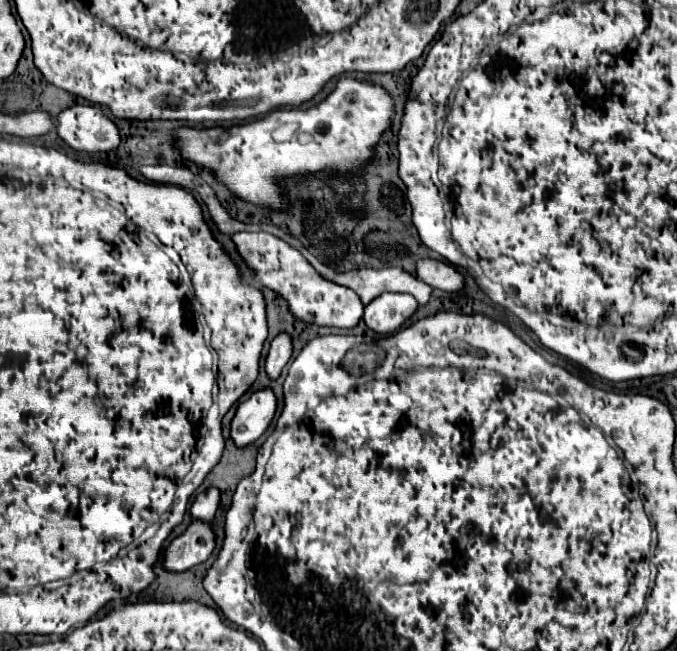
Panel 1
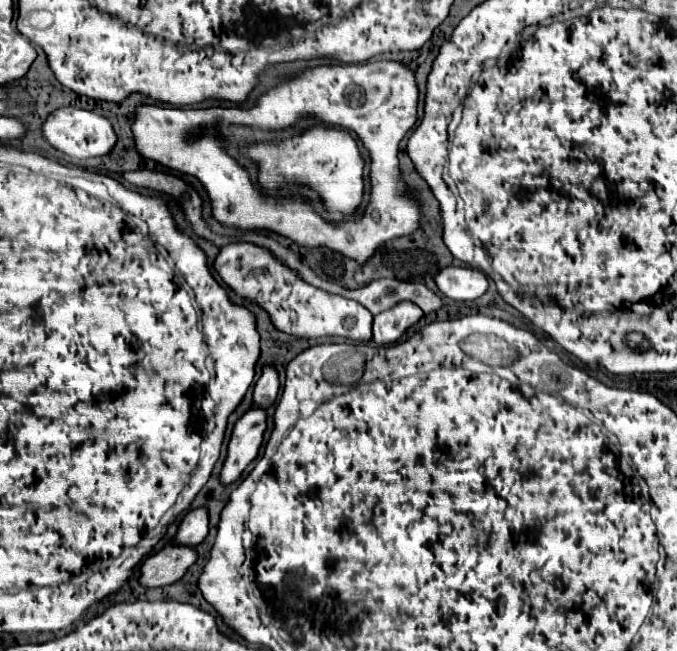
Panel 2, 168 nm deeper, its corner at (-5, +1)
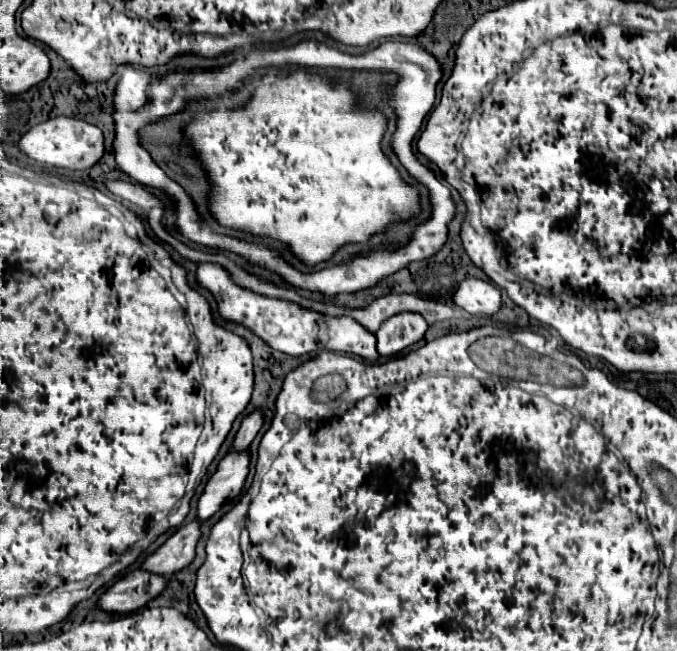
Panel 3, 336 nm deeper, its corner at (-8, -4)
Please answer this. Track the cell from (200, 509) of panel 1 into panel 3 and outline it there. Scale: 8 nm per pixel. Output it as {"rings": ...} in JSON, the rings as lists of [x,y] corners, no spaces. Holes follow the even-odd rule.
{"rings":[[[190,522],[178,528],[154,554],[150,554],[142,562],[140,570],[160,574],[160,576],[172,576],[174,572],[186,568],[194,560],[198,538],[200,538],[198,522]]]}

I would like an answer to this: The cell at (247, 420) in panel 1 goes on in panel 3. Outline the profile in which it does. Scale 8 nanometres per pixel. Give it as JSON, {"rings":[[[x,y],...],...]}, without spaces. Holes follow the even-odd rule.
{"rings":[[[228,452],[228,456],[218,464],[218,470],[210,476],[204,486],[204,492],[198,498],[196,518],[200,522],[214,516],[222,504],[240,494],[248,476],[248,464],[248,452]]]}

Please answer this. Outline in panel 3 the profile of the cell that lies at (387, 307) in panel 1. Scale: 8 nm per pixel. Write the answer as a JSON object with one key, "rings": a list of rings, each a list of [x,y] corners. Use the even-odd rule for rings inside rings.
{"rings":[[[400,312],[388,318],[376,332],[380,356],[394,356],[402,352],[404,348],[422,340],[426,330],[428,330],[428,324],[420,314],[414,314],[414,312]]]}

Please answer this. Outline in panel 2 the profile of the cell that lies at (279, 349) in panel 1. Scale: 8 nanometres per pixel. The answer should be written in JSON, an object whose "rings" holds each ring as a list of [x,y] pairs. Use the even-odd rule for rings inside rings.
{"rings":[[[265,365],[263,375],[259,377],[253,391],[253,407],[269,407],[279,391],[279,373],[275,365]]]}

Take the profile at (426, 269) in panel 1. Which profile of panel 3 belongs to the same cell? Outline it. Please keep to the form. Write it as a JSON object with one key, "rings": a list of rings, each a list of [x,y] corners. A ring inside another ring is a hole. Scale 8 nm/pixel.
{"rings":[[[480,278],[462,280],[454,294],[454,302],[470,314],[486,314],[486,316],[496,314],[502,306],[500,290],[494,284]]]}

